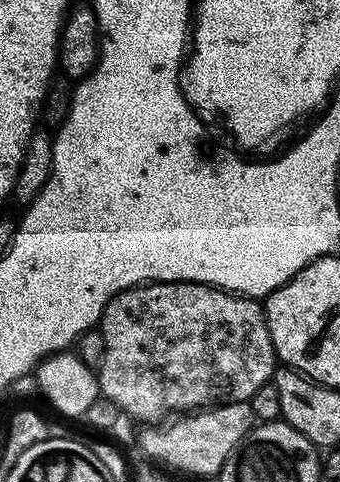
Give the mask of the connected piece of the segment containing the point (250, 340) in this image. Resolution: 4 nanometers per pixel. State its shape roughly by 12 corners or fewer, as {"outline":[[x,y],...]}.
{"outline":[[191,281],[104,307],[101,396],[142,423],[273,378],[253,297]]}

